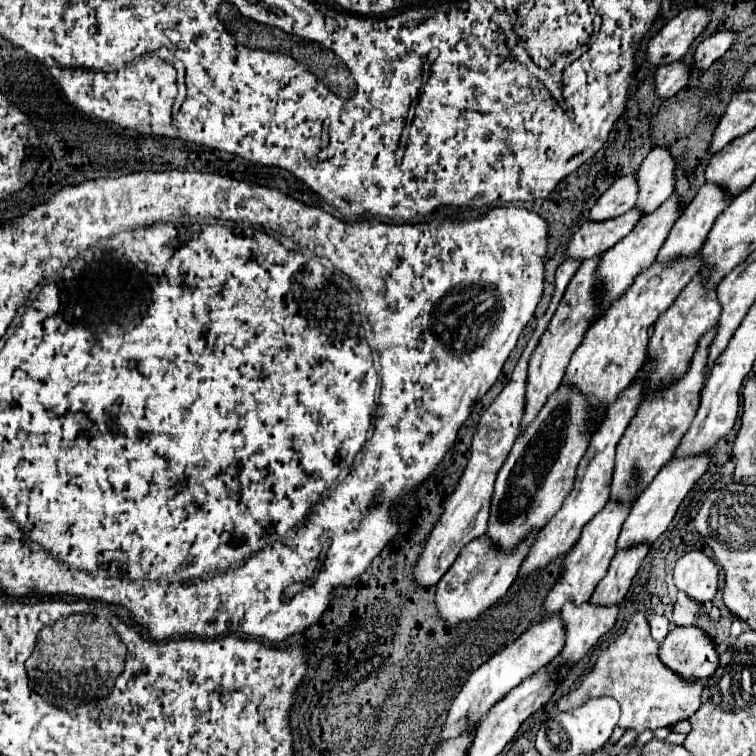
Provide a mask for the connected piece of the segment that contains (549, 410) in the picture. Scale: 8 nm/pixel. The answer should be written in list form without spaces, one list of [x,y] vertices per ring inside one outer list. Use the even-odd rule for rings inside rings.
[[[560,386],[544,404],[538,418],[528,426],[526,434],[514,442],[510,456],[498,472],[494,498],[490,506],[490,522],[486,536],[500,550],[516,550],[532,532],[538,532],[560,510],[562,500],[572,488],[576,466],[588,444],[590,406],[574,388]]]

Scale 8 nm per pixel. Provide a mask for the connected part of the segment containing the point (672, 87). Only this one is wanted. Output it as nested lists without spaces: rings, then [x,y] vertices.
[[[682,62],[660,66],[654,74],[654,92],[660,100],[672,98],[688,82],[688,66]]]

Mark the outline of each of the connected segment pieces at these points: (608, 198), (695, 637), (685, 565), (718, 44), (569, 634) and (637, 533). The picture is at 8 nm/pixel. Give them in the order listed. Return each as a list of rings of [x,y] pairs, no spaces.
[[[626,174],[626,176],[618,178],[596,200],[594,208],[588,214],[588,220],[602,222],[602,220],[610,220],[610,218],[616,218],[616,216],[632,210],[634,202],[636,202],[636,194],[638,194],[638,186],[636,186],[634,174]]]
[[[674,626],[660,644],[658,656],[684,678],[708,680],[718,668],[718,654],[710,636],[694,626]]]
[[[700,550],[684,554],[674,568],[678,590],[698,602],[710,602],[718,590],[718,566]]]
[[[720,32],[712,34],[710,38],[702,40],[692,56],[692,64],[698,70],[706,70],[710,64],[714,64],[730,46],[732,46],[734,34],[732,32]]]
[[[588,602],[582,606],[566,604],[560,612],[566,628],[566,644],[560,652],[560,670],[568,672],[572,666],[576,666],[598,642],[598,638],[614,626],[616,614],[618,606],[598,608]]]
[[[696,456],[696,458],[672,458],[660,472],[658,476],[652,480],[652,484],[636,498],[628,518],[622,524],[622,532],[618,536],[618,544],[616,544],[616,552],[622,552],[626,548],[634,548],[638,544],[644,546],[652,546],[654,540],[670,526],[672,518],[678,512],[680,502],[684,500],[684,496],[690,492],[690,488],[694,486],[694,482],[706,472],[710,462],[710,456]]]

